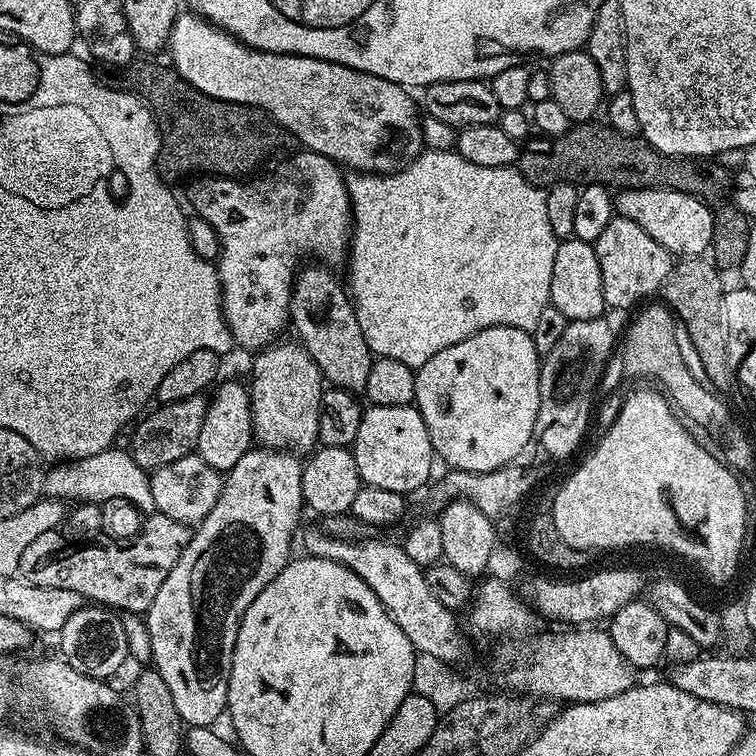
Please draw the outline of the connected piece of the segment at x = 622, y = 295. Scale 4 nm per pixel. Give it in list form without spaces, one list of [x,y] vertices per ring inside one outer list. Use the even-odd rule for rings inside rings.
[[[613,215],[610,226],[606,226],[602,234],[598,234],[594,243],[598,266],[602,266],[604,302],[609,309],[635,309],[641,302],[655,297],[652,295],[655,292],[657,295],[663,289],[664,280],[674,267],[674,260],[669,252],[658,246],[658,242],[654,242],[654,238],[650,238],[650,234],[646,234],[646,230],[638,226],[638,222],[630,222],[630,218]]]

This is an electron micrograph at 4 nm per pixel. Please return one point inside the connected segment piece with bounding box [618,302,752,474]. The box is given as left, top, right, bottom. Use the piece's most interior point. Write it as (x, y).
(649, 350)

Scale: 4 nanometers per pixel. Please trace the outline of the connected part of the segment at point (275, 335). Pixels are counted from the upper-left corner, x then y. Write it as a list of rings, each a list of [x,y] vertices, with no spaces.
[[[300,150],[297,156],[292,156],[277,172],[272,172],[269,176],[257,175],[255,178],[217,178],[215,176],[205,175],[203,178],[196,178],[188,188],[188,200],[192,203],[192,212],[210,222],[220,239],[220,254],[218,257],[218,271],[220,273],[220,305],[224,307],[224,320],[228,324],[228,329],[232,335],[233,341],[244,348],[259,350],[267,348],[269,344],[281,339],[280,331],[289,327],[288,307],[292,297],[292,281],[296,278],[299,262],[303,256],[313,256],[313,261],[319,262],[324,266],[333,266],[332,264],[343,265],[350,252],[350,237],[352,234],[352,199],[348,197],[348,186],[345,173],[341,165],[336,164],[330,158],[326,158],[317,152]]]

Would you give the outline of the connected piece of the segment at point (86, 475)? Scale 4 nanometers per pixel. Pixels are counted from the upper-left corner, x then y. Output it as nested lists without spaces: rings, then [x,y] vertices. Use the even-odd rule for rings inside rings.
[[[114,447],[102,454],[90,454],[90,458],[53,463],[44,474],[44,496],[65,502],[103,502],[110,498],[126,498],[126,502],[134,502],[141,514],[156,511],[149,473],[134,462],[131,451]]]

